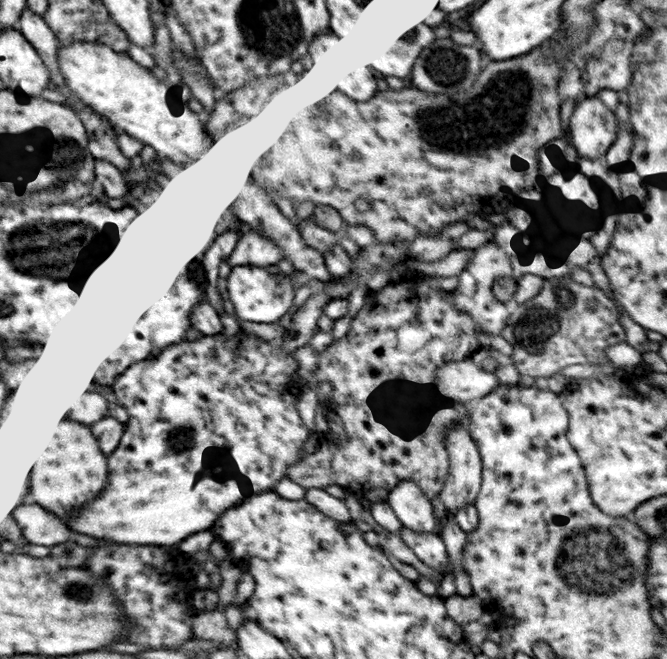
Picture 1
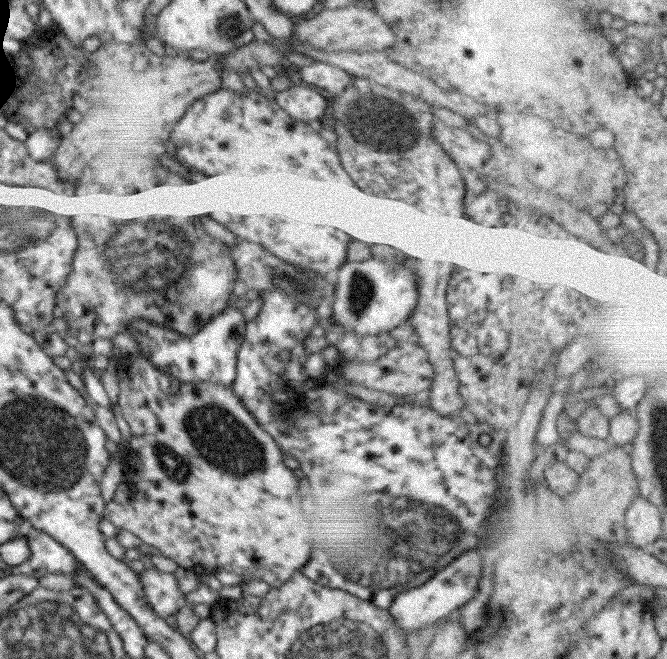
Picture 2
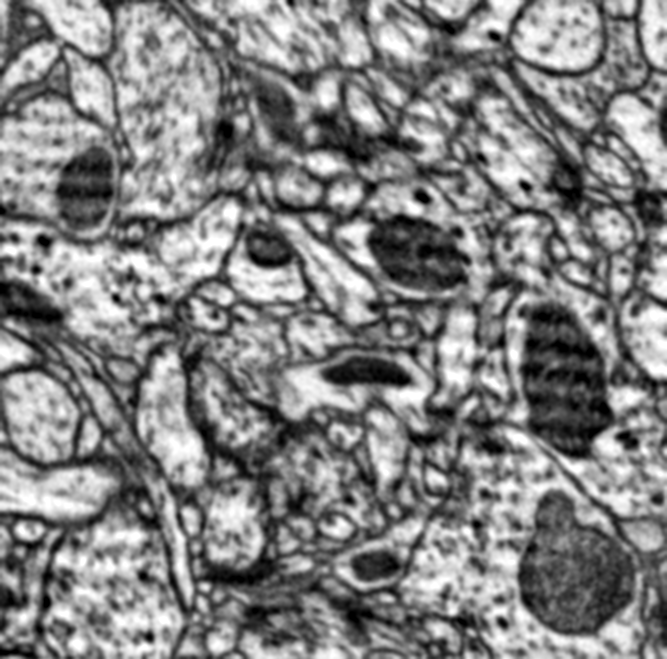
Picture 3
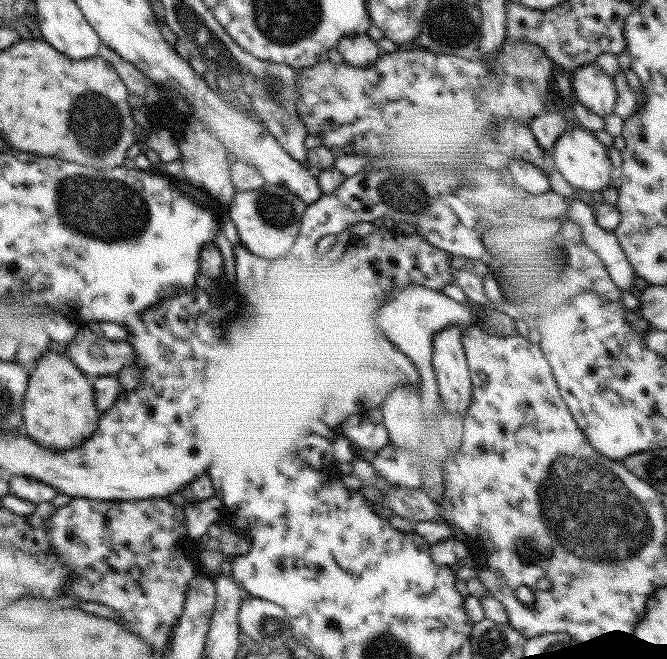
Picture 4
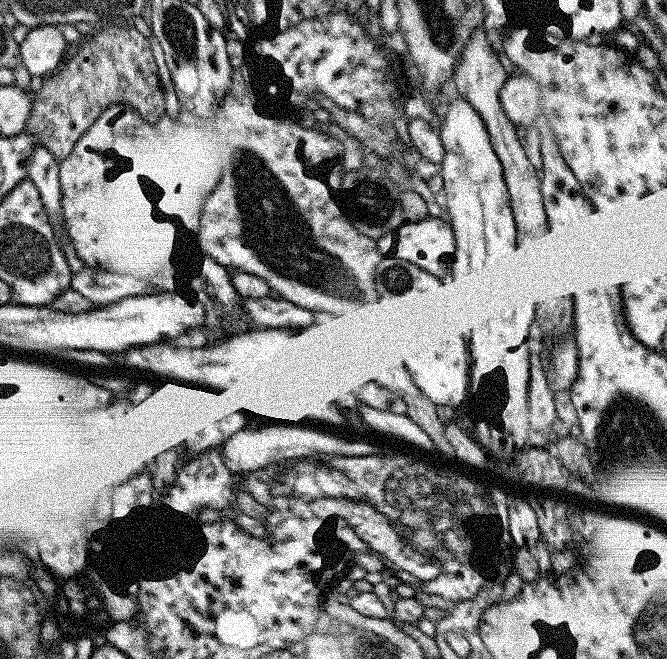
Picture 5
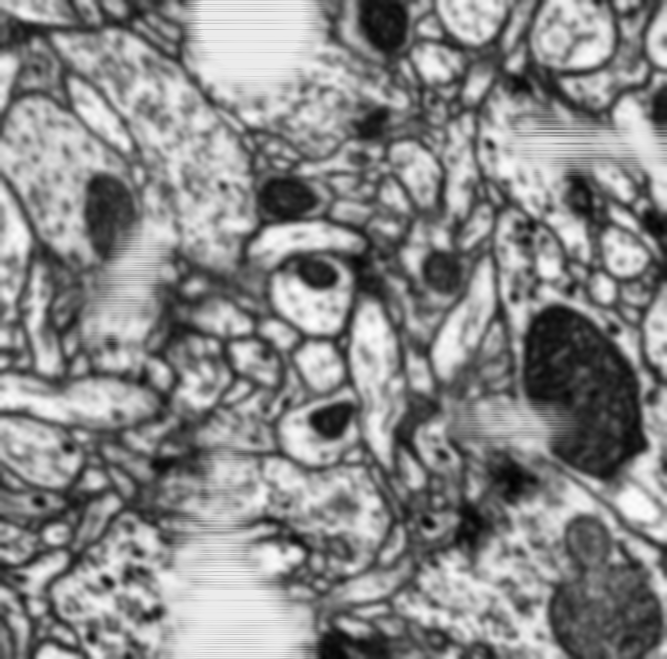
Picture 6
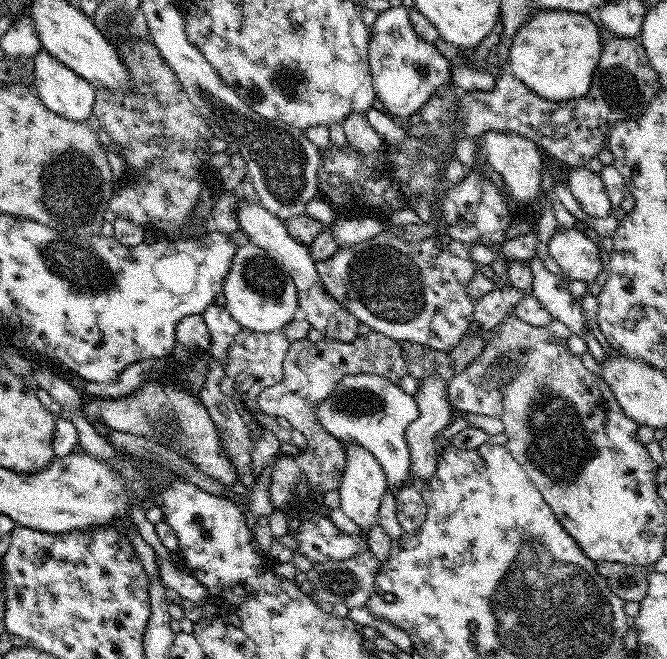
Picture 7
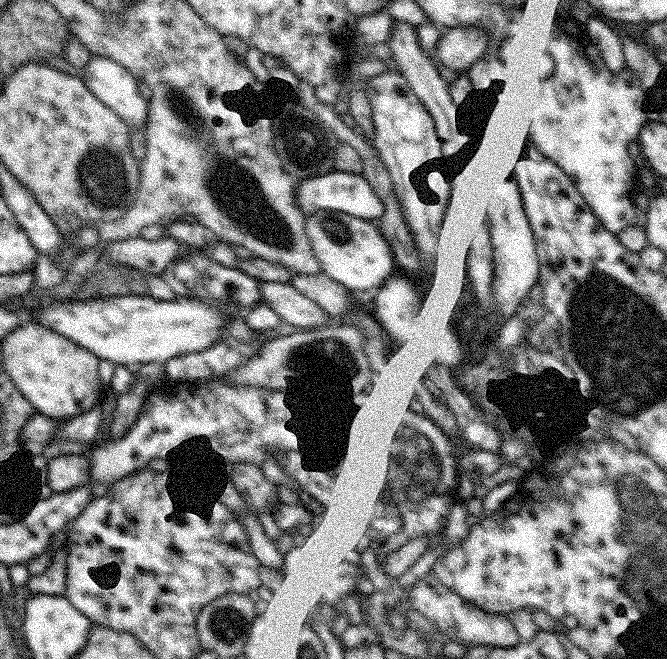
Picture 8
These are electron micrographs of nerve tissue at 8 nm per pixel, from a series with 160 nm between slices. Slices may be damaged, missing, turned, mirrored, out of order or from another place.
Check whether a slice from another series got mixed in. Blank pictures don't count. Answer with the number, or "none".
2

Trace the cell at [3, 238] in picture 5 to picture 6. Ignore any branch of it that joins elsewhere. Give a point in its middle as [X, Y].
[13, 242]

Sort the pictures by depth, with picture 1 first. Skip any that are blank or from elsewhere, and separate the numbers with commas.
1, 4, 7, 3, 6, 8, 5

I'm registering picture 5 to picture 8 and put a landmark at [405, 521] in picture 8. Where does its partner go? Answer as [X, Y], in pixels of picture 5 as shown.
[444, 562]

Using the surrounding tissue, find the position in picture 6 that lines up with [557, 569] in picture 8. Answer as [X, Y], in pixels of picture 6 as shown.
[513, 613]

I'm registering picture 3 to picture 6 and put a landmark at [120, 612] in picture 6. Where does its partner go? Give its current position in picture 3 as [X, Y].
[89, 619]

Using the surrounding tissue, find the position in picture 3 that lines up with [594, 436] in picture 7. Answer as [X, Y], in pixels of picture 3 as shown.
[604, 404]

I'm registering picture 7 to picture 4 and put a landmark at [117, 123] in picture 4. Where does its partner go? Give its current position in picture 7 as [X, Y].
[101, 177]

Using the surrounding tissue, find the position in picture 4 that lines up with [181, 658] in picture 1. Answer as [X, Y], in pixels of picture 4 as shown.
[172, 618]

